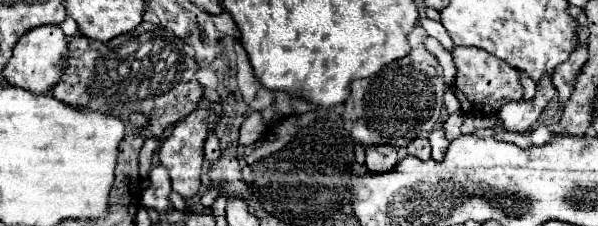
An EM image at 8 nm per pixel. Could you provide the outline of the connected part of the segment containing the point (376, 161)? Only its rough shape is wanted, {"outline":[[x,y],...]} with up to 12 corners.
{"outline":[[395,146],[367,148],[367,170],[381,174],[399,160]]}

